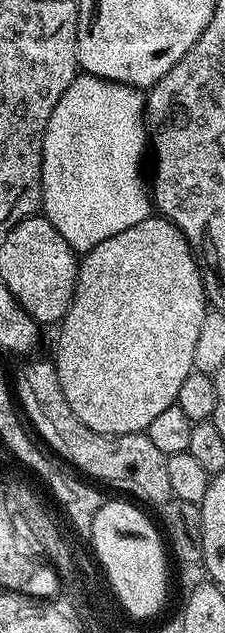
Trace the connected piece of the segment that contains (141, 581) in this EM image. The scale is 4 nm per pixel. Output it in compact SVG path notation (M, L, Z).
M104 500L93 516L92 539L101 551L108 566L110 579L116 582L116 591L124 598L128 611L150 614L155 611L158 600L170 592L168 585L168 560L166 542L161 531L143 514L141 507L132 500L110 502Z

